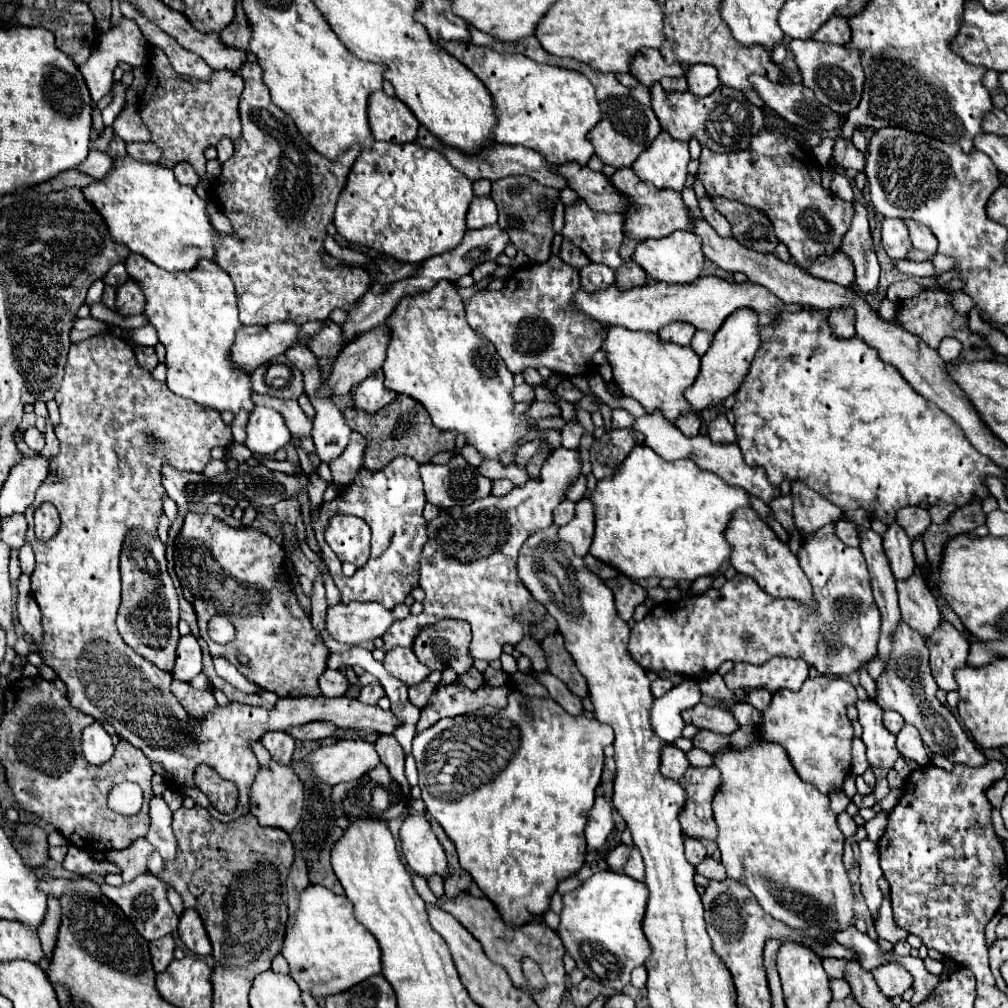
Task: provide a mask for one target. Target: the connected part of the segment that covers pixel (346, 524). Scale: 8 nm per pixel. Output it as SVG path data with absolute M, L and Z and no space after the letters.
M336 515L326 527L326 543L340 561L362 569L370 555L370 527L360 517Z

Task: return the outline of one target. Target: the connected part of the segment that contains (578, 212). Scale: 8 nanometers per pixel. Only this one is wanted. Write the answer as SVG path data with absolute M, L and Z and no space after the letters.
M582 199L576 201L574 207L566 207L566 225L562 229L562 235L570 241L574 241L575 245L578 245L590 261L594 263L604 263L612 269L618 269L624 261L620 257L620 245L622 245L622 239L624 239L624 215L620 213L598 213L598 211L592 211L588 207L588 203L584 203Z

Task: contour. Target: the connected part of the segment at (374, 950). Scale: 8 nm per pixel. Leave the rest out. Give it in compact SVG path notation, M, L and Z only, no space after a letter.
M310 885L302 891L300 911L294 927L286 933L282 955L290 965L290 977L314 997L340 993L382 971L378 941L356 921L348 897L336 895L322 885Z

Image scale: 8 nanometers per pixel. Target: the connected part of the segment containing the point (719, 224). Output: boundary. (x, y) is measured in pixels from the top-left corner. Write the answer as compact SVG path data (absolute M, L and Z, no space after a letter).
M704 197L704 199L700 201L700 209L702 209L704 219L714 227L714 231L716 231L720 237L724 237L724 239L732 237L732 227L730 227L730 223L728 223L728 219L726 219L724 215L720 215L720 213L712 207L710 197Z

